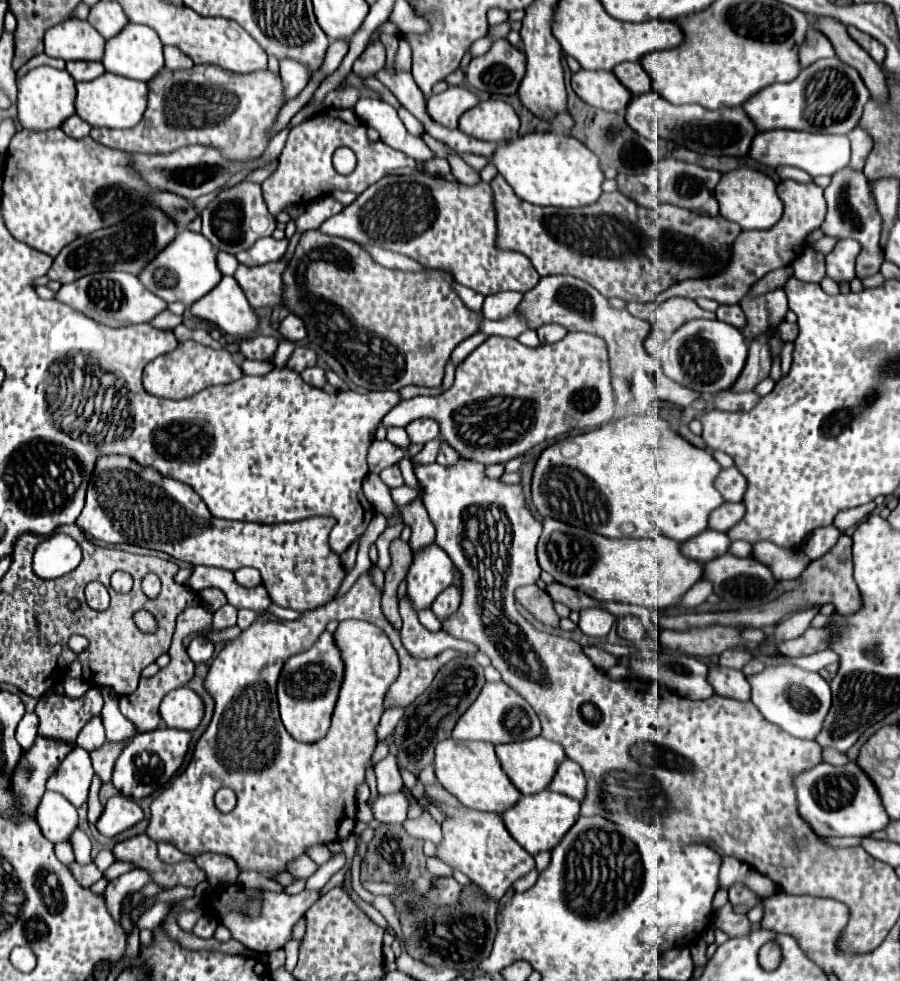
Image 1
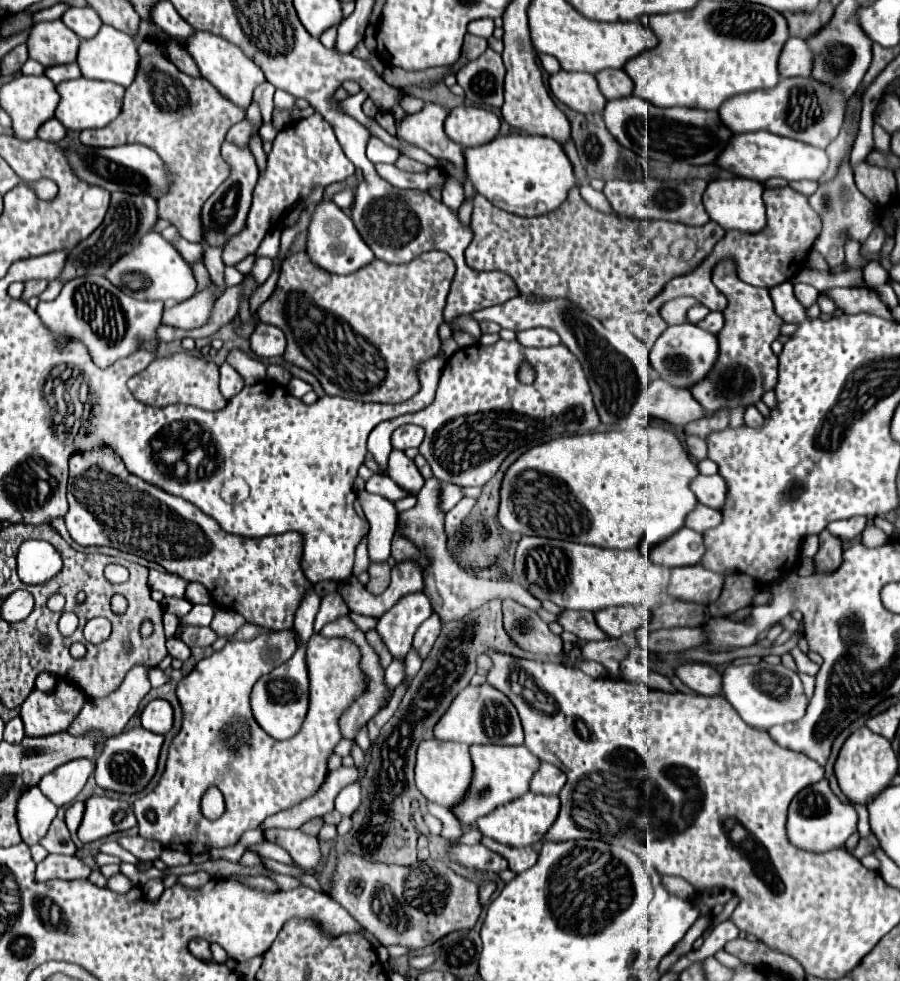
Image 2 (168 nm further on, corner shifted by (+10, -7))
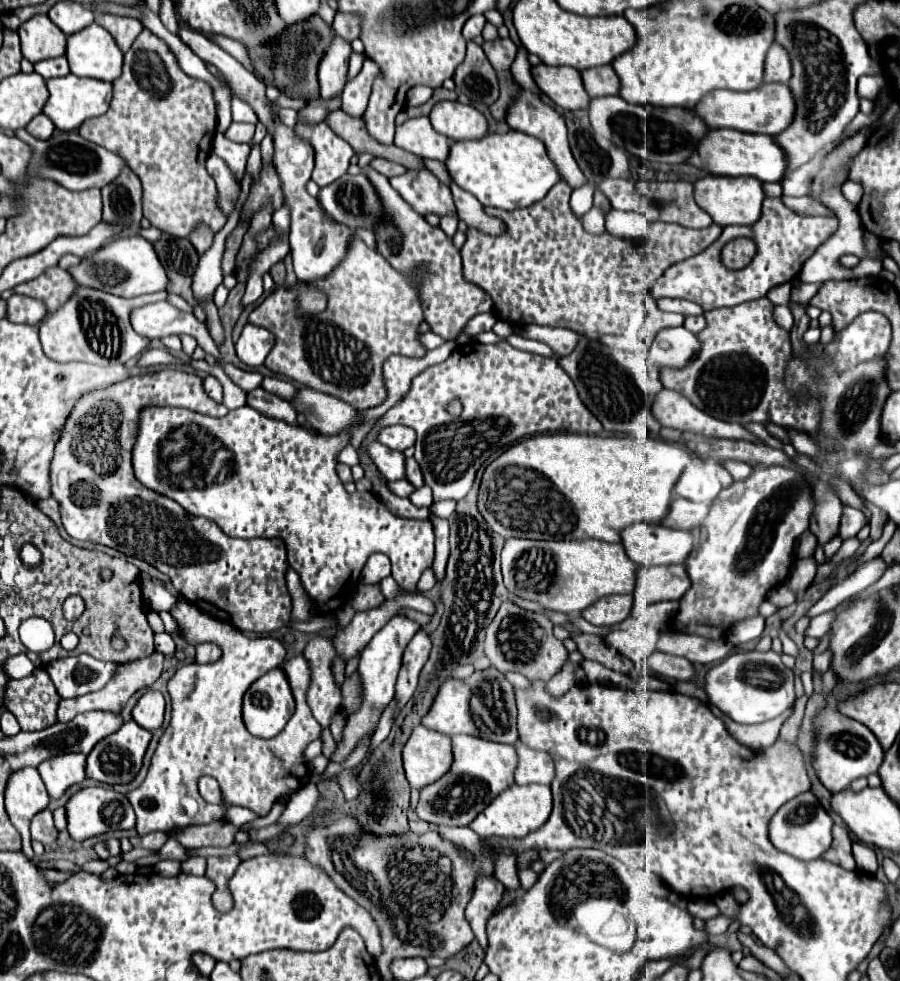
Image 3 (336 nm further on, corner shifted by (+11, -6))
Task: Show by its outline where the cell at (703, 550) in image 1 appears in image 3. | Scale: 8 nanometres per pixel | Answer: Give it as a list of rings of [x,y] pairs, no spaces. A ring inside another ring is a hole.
[[[633,523],[621,533],[621,539],[627,555],[637,565],[645,567],[685,563],[693,551],[691,531],[671,529],[663,525]]]

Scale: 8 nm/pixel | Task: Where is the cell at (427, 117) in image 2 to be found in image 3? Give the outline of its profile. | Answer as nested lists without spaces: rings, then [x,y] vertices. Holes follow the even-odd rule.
[[[429,117],[407,119],[403,125],[399,125],[395,131],[395,145],[417,157],[437,161],[445,161],[451,149],[451,141],[433,129]]]

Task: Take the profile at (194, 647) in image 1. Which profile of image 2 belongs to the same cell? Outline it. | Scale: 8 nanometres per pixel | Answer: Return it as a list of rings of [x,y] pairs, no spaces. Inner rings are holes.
[[[170,638],[168,642],[166,642],[166,648],[168,648],[168,654],[172,656],[172,658],[178,658],[178,660],[188,660],[190,658],[190,648],[182,642],[182,640],[178,640],[178,638]]]

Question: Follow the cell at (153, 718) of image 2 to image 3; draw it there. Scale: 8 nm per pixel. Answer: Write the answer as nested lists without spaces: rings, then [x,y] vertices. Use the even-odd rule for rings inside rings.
[[[147,691],[133,709],[133,719],[147,731],[157,731],[163,725],[165,699],[159,691]]]

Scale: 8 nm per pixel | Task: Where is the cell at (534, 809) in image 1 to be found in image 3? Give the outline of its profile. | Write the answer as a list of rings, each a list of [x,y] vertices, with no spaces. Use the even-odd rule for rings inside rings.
[[[513,785],[509,789],[505,789],[497,799],[493,799],[489,803],[489,807],[485,807],[485,811],[479,813],[479,817],[475,817],[475,821],[469,825],[479,837],[489,837],[489,835],[497,835],[497,837],[525,837],[531,831],[537,831],[551,813],[553,807],[553,799],[551,799],[551,789],[547,785]]]

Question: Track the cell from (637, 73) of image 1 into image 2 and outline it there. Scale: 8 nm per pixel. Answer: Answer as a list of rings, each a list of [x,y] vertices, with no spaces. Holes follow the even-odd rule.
[[[600,70],[596,74],[596,82],[606,100],[630,96],[634,90],[634,84],[624,70]]]

